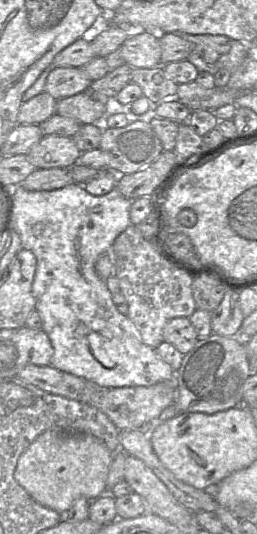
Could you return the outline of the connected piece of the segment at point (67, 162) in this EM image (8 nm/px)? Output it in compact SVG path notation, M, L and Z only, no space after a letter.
M44 135L26 154L37 169L70 168L79 162L82 152L73 138Z

